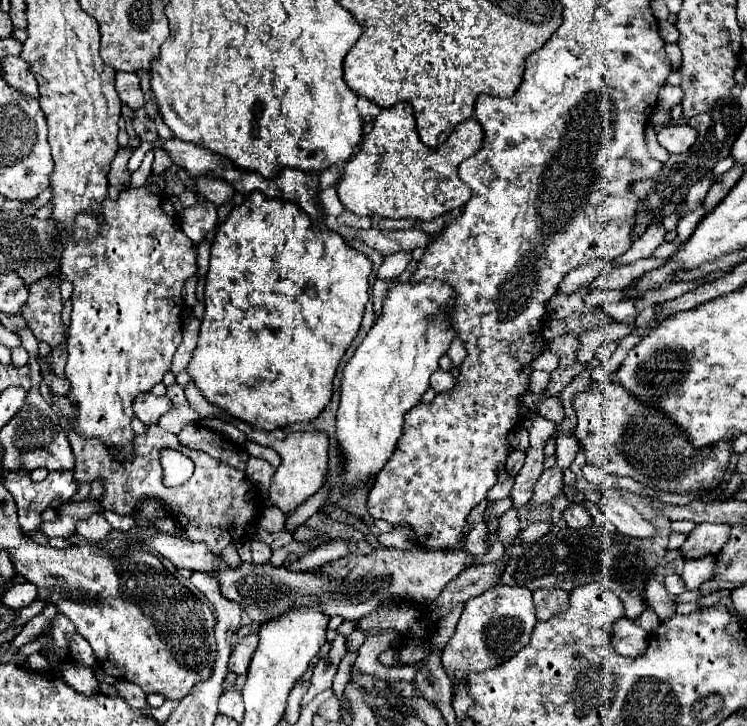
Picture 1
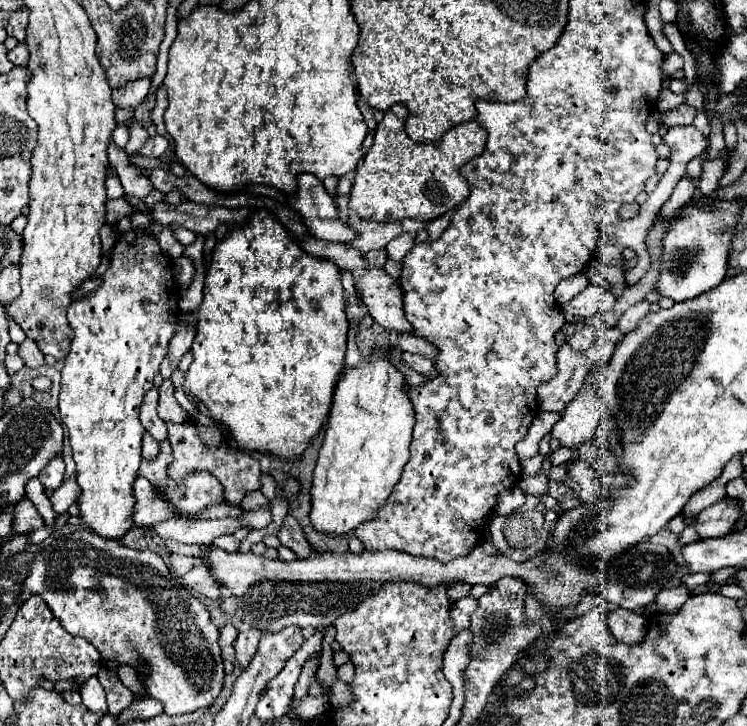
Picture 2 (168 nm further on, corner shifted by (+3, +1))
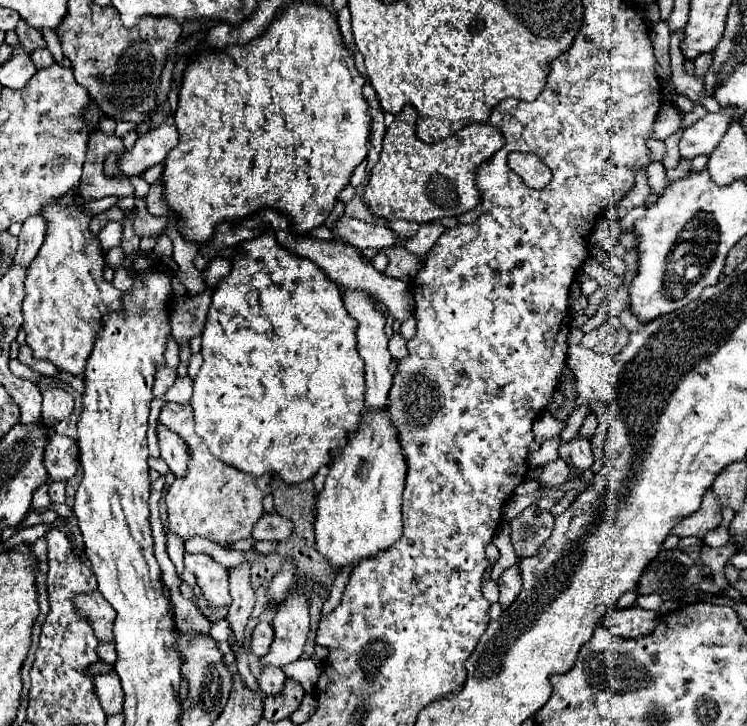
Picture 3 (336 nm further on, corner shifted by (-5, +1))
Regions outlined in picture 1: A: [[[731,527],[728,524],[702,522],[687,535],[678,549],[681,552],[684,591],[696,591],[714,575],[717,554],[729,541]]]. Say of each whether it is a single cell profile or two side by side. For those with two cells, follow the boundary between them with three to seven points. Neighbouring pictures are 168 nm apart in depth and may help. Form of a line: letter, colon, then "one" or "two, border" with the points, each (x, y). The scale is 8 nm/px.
A: two, border (714, 557), (712, 555), (705, 555), (697, 559), (683, 561)

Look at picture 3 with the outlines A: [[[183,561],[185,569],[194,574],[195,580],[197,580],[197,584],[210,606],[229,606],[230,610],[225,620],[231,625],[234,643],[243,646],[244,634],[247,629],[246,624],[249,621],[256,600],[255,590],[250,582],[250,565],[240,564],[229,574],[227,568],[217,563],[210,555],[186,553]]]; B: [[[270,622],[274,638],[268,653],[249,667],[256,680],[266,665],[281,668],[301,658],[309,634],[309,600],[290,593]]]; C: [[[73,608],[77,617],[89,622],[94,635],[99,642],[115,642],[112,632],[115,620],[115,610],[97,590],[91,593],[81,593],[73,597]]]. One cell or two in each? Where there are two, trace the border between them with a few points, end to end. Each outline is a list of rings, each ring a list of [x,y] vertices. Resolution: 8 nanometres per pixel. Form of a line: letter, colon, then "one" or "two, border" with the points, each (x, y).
A: two, border (229, 574), (228, 590), (229, 606)
B: one
C: one

